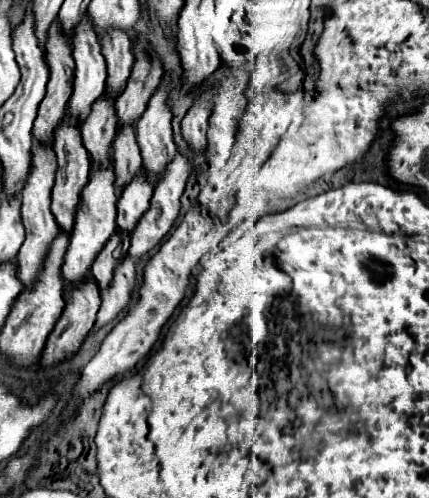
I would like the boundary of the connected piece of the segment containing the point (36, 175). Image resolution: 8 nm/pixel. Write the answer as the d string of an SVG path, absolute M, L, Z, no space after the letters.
M34 141L32 145L32 163L30 163L30 173L26 177L24 189L22 189L22 219L24 219L24 229L26 229L26 239L24 245L18 251L18 277L24 285L32 283L42 267L44 255L48 251L48 245L52 237L58 233L58 223L50 211L52 203L52 187L56 181L56 153L52 145L40 145L40 141Z

